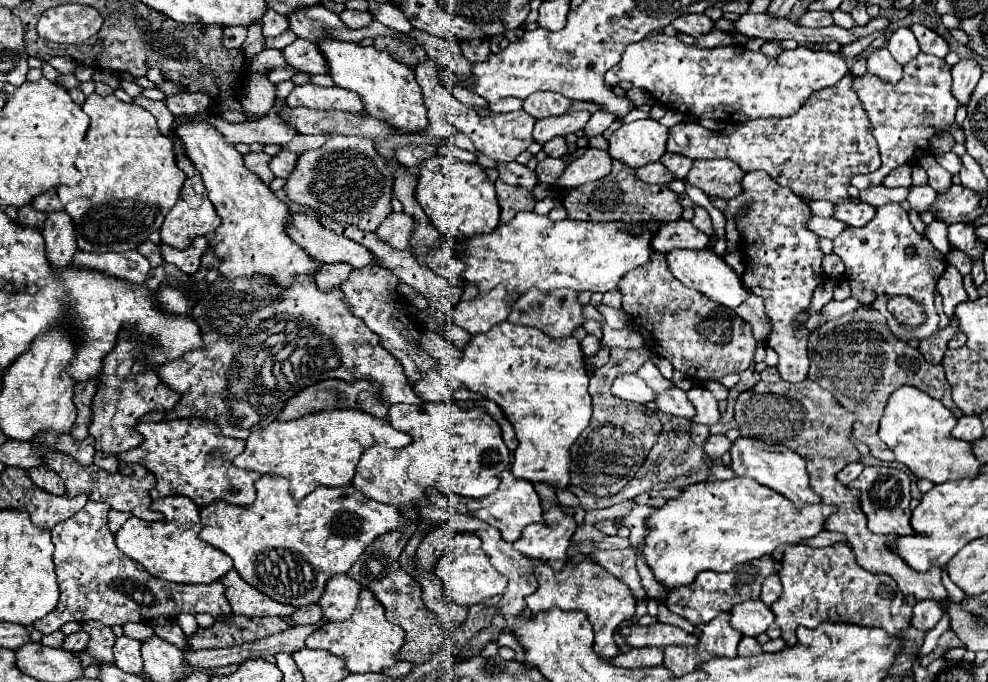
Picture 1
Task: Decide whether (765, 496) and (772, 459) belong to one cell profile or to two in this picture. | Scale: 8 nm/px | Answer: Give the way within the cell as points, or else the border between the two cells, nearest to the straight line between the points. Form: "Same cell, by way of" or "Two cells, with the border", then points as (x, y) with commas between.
Two cells, with the border (741, 477), (755, 479), (757, 483), (771, 487), (771, 489), (781, 492), (781, 495), (785, 495), (786, 498), (793, 501)

